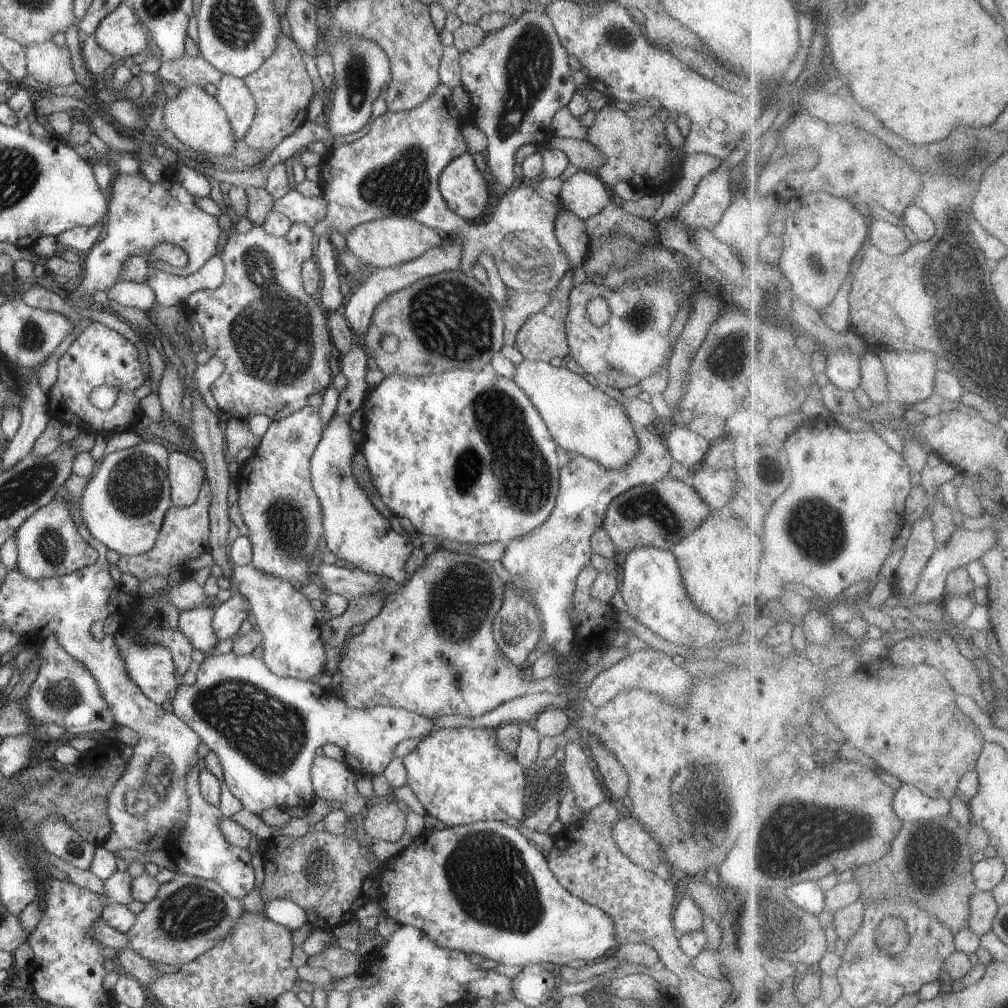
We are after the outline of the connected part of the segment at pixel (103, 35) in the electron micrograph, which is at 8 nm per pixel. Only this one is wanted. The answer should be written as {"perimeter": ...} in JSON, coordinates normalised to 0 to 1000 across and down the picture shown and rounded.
{"perimeter":[[[121,2],[104,16],[91,35],[115,60],[139,54],[149,39],[148,30],[127,2]]]}

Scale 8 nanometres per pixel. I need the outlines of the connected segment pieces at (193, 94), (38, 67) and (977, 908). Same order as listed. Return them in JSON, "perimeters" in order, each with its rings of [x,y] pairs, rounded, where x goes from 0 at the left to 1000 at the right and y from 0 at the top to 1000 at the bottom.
{"perimeters":[[[[194,84],[179,88],[175,97],[168,98],[163,105],[162,123],[187,148],[203,155],[223,156],[231,149],[237,139],[231,134],[231,127],[224,110],[217,101]]],[[[53,41],[43,43],[32,43],[26,48],[27,68],[29,74],[47,85],[48,90],[56,85],[69,85],[75,81],[74,72],[69,63],[69,52],[66,46],[57,46]]],[[[969,882],[964,889],[962,921],[972,929],[987,923],[987,915],[994,898],[990,895],[985,884]]]]}

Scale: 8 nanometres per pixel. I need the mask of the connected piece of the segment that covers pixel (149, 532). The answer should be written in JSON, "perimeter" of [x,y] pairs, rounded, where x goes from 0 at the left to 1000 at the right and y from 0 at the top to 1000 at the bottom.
{"perimeter":[[[139,438],[135,442],[107,449],[98,460],[77,498],[81,517],[87,528],[99,537],[107,546],[117,550],[132,553],[143,550],[155,540],[163,511],[172,501],[169,494],[169,477],[167,474],[167,455],[169,447],[159,440],[159,438]]]}

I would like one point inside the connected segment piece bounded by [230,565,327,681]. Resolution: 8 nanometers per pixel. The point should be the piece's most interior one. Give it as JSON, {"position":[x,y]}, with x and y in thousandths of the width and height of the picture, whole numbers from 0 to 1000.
{"position":[290,641]}

